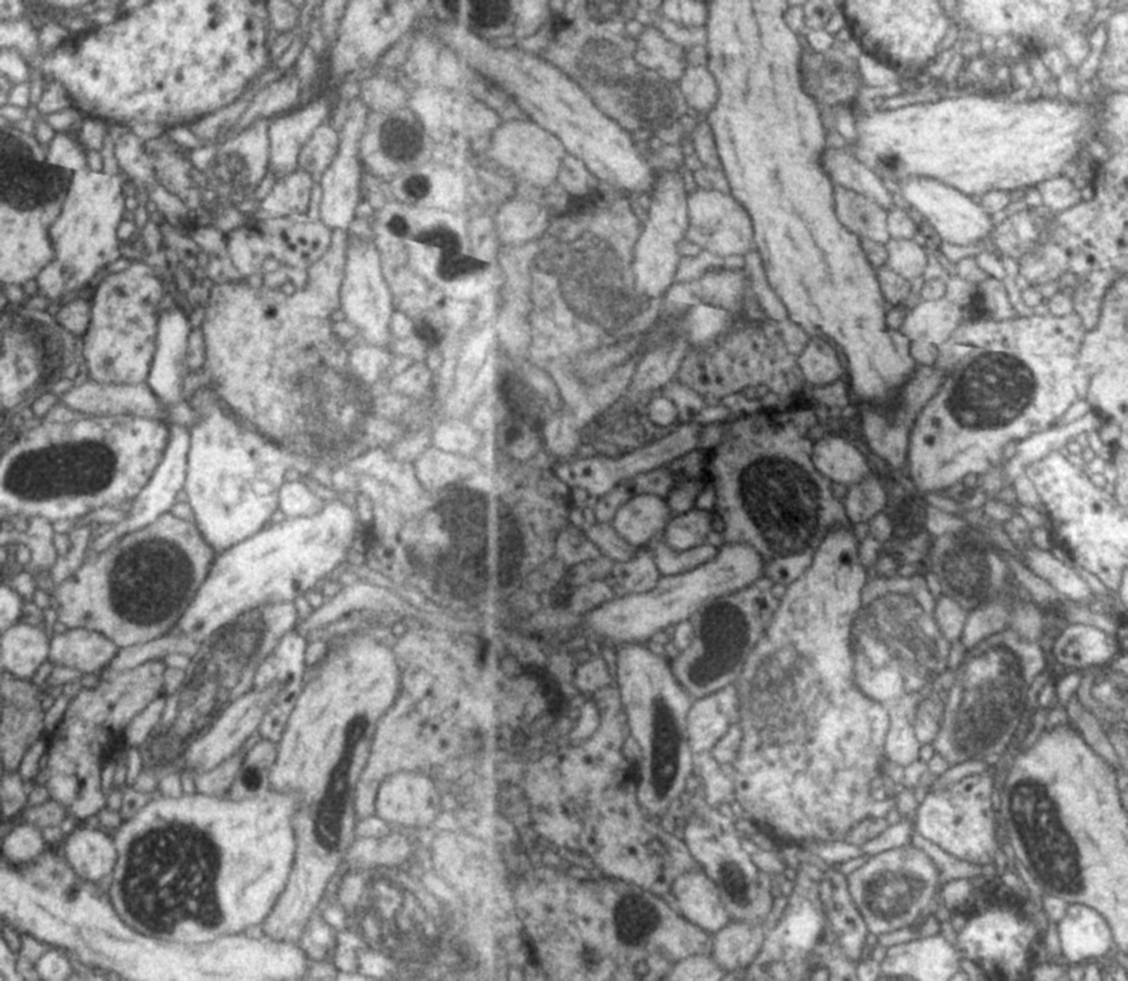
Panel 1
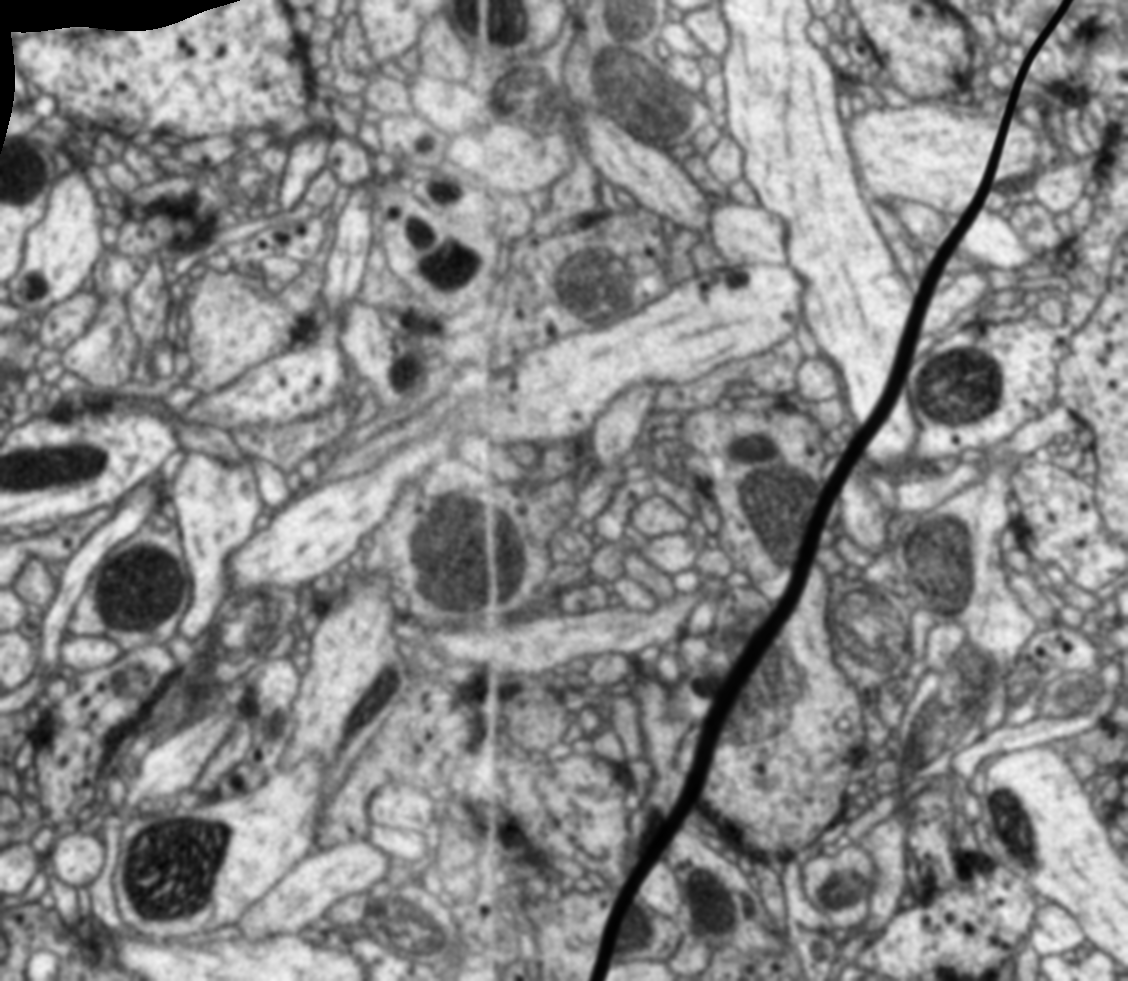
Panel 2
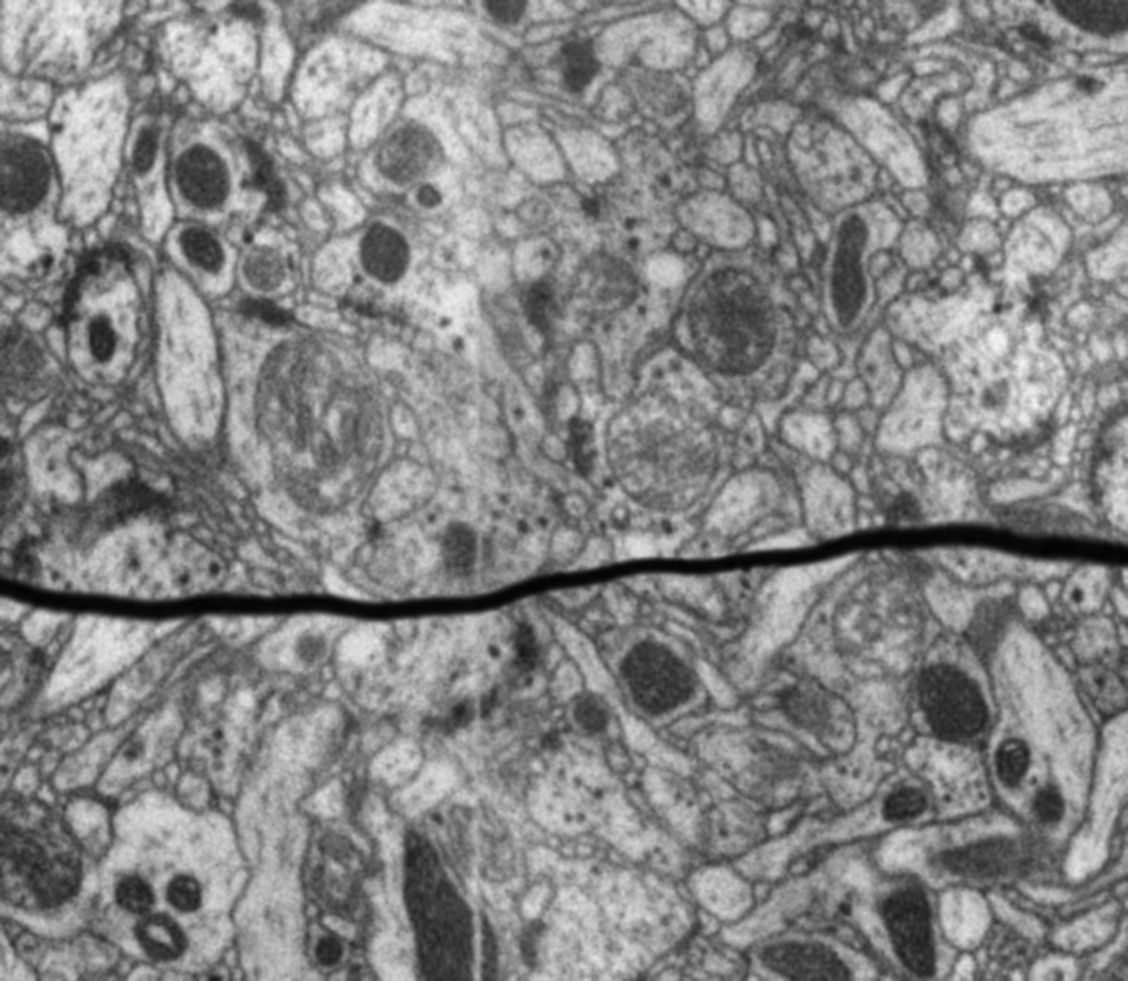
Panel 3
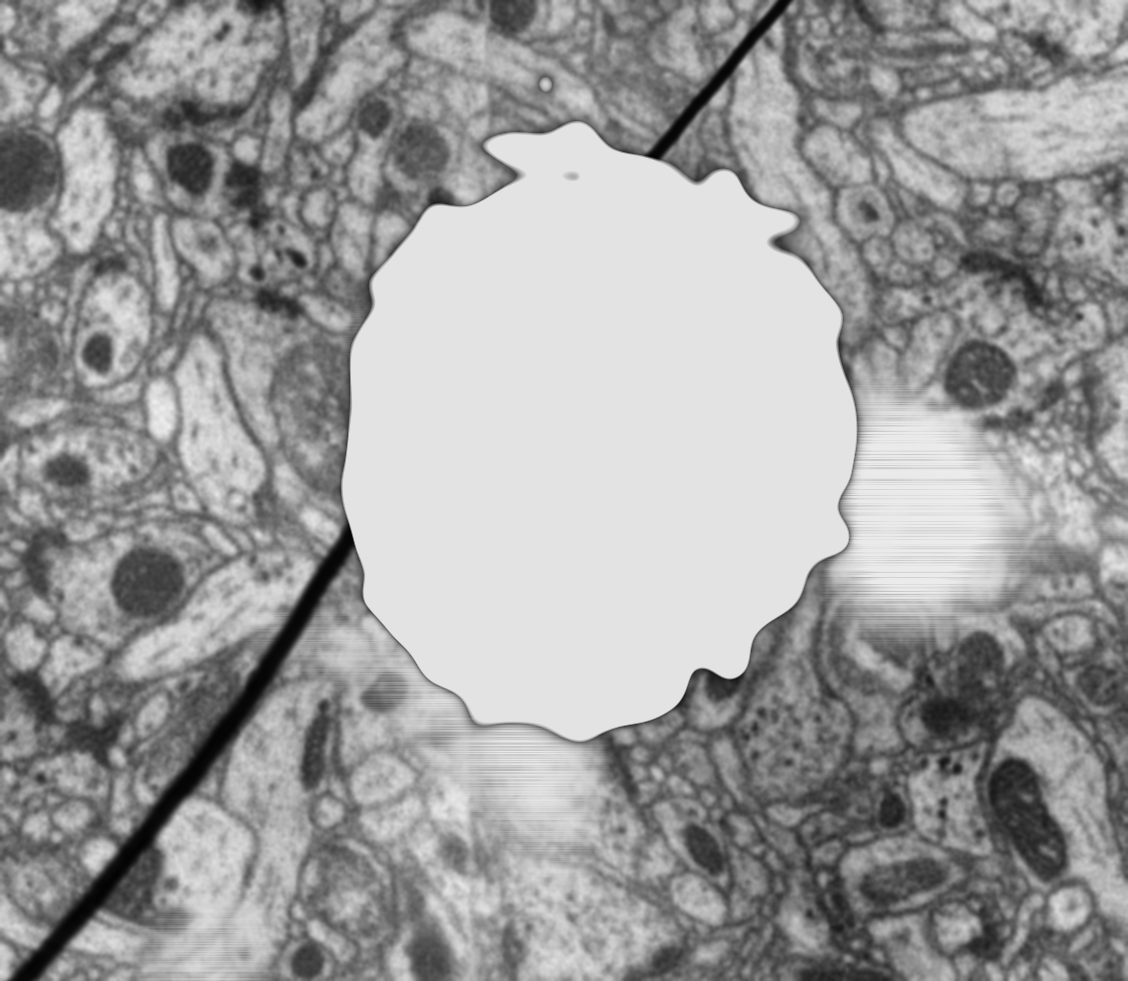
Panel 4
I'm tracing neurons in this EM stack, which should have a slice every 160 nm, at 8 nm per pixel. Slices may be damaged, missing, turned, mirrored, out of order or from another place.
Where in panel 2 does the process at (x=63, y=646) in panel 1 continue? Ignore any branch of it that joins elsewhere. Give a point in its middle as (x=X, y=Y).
(x=82, y=654)

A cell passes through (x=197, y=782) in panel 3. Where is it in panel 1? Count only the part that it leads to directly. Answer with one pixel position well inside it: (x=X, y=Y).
(x=218, y=783)

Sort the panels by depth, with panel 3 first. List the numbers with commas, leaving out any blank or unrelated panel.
3, 4, 1, 2

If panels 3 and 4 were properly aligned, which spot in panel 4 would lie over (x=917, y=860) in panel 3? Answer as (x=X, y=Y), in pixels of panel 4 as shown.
(x=915, y=871)

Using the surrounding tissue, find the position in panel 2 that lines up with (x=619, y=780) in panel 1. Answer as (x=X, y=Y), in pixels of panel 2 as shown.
(x=624, y=786)

